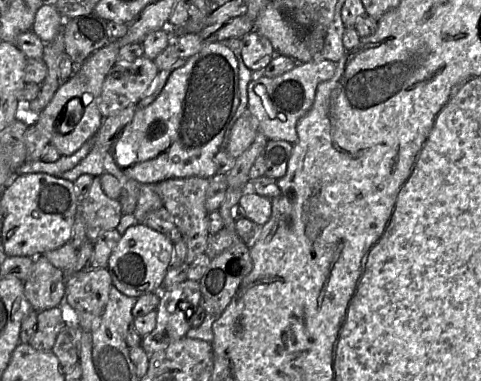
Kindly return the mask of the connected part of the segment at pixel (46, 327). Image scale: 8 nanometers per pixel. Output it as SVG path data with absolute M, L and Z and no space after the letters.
M60 306L38 311L37 329L28 343L36 350L49 352L52 350L59 332L65 326Z

